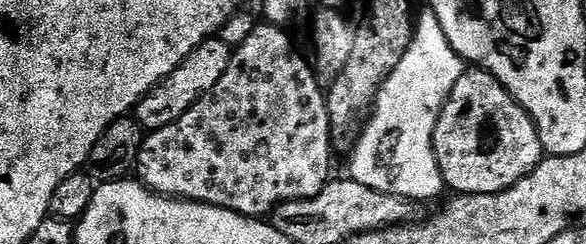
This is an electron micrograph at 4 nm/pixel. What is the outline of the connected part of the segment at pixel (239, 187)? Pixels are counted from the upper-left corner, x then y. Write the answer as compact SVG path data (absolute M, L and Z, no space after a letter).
M258 24L246 42L233 51L228 72L220 84L205 94L180 120L168 128L149 131L143 137L137 177L142 185L167 198L184 198L209 206L228 208L249 218L265 219L285 202L308 200L331 181L330 117L324 88L316 80L314 67L294 47L283 27Z

